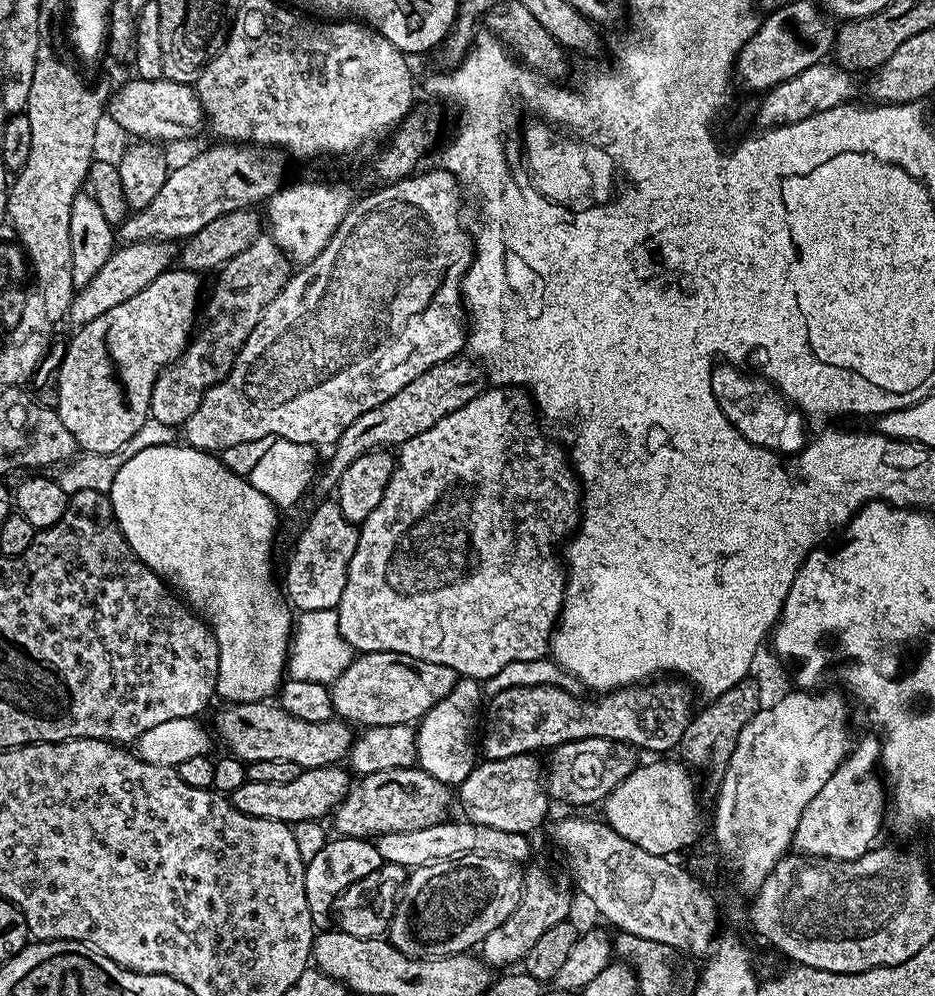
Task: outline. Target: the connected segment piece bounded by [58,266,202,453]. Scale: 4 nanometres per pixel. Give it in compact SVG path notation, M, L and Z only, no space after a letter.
M173 266L158 274L158 278L154 278L154 282L146 286L146 290L138 290L134 298L126 298L126 302L118 302L114 310L98 314L94 322L83 325L77 331L80 333L72 341L67 341L64 361L60 367L58 411L62 426L66 426L66 430L70 430L70 434L76 439L77 449L85 453L117 451L149 418L150 394L154 390L158 374L184 353L197 327L196 312L198 316L198 309L202 304L200 280L201 273L191 272L183 266Z

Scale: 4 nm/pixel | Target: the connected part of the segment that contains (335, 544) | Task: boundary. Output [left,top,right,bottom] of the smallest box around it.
[282,498,359,613]

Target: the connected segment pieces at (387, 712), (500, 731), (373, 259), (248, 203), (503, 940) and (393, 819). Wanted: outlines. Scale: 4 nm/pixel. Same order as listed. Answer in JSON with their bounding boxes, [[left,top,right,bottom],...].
[[332,652,457,726],[478,678,694,760],[182,172,474,454],[118,142,285,244],[478,872,572,970],[331,766,454,840]]

